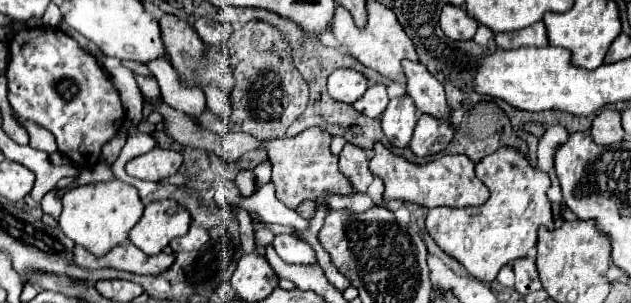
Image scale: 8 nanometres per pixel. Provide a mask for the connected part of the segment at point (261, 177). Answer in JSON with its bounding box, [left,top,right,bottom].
[254,162,272,192]

